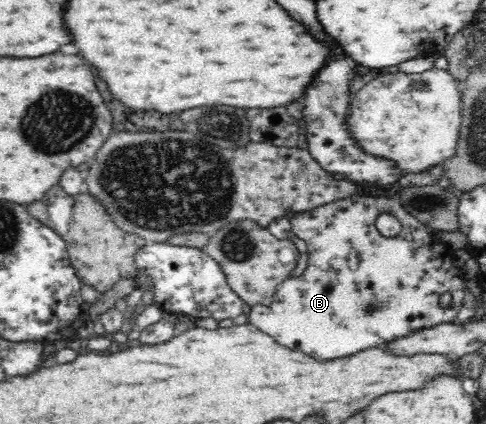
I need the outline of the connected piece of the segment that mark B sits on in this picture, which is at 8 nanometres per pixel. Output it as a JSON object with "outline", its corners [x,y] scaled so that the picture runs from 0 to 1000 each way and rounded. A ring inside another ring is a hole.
{"outline":[[[733,458],[724,465],[695,469],[685,479],[665,481],[654,491],[613,502],[595,521],[601,531],[599,542],[613,561],[619,561],[630,573],[634,601],[632,630],[626,642],[621,642],[619,651],[593,656],[572,670],[556,722],[521,722],[516,724],[512,741],[512,757],[539,783],[558,792],[568,809],[593,823],[617,825],[623,833],[634,833],[634,837],[650,851],[677,851],[718,842],[735,830],[778,818],[790,807],[802,807],[802,802],[811,802],[811,797],[835,792],[835,788],[856,783],[856,778],[864,778],[864,774],[889,774],[889,769],[897,769],[899,764],[934,762],[934,755],[938,755],[942,738],[947,736],[951,703],[955,703],[957,691],[955,653],[940,639],[926,651],[926,642],[922,642],[918,632],[909,637],[909,623],[914,623],[914,618],[909,618],[912,583],[903,575],[897,559],[887,559],[885,545],[881,542],[883,538],[877,538],[868,521],[848,512],[848,507],[827,488],[817,465],[737,462],[737,458]],[[790,502],[819,512],[819,519],[825,524],[827,542],[819,550],[817,559],[792,559],[772,531],[774,517]],[[918,689],[926,689],[928,710],[920,724],[909,724],[905,719],[905,698],[909,698],[909,693],[918,693]]]}

